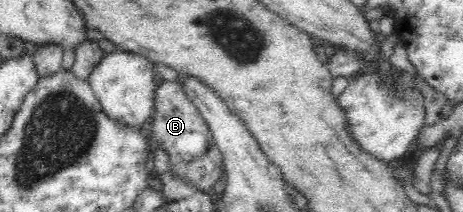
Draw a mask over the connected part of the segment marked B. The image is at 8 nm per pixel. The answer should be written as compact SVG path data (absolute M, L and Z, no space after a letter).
M161 80L155 86L153 94L153 112L149 114L149 139L168 154L168 170L185 179L193 189L210 193L223 178L224 160L217 148L205 119L183 91L181 82Z

